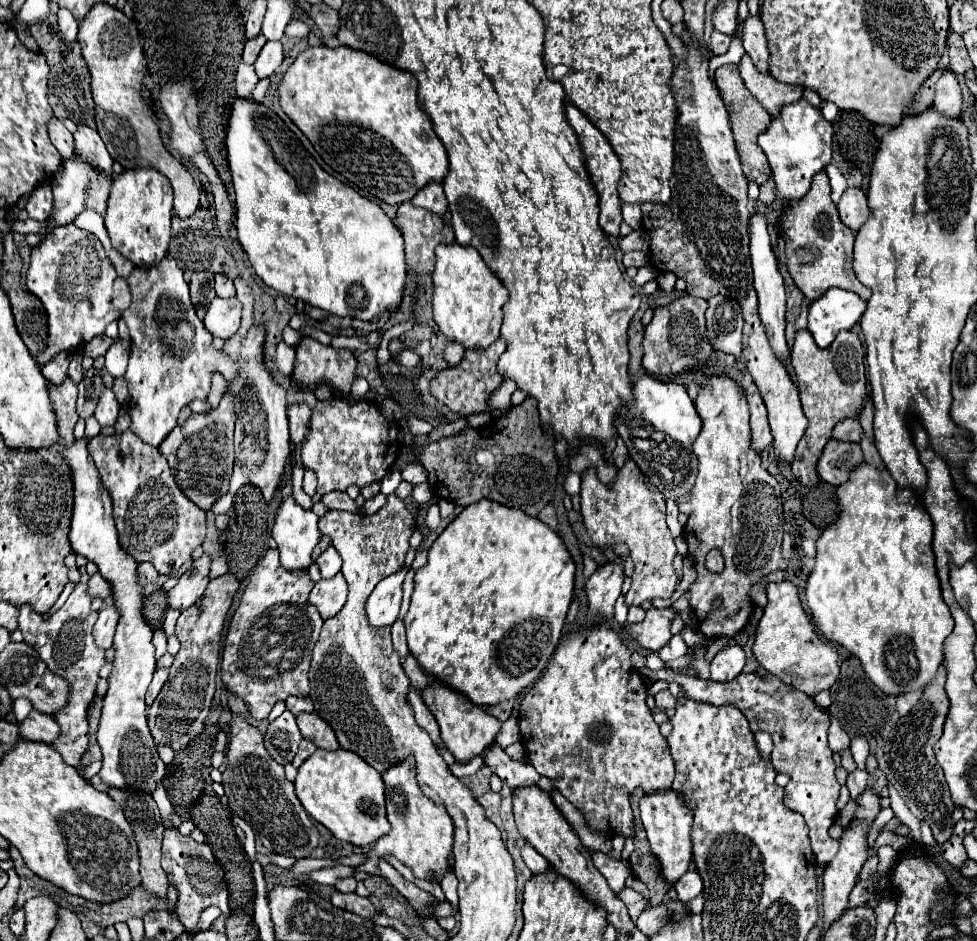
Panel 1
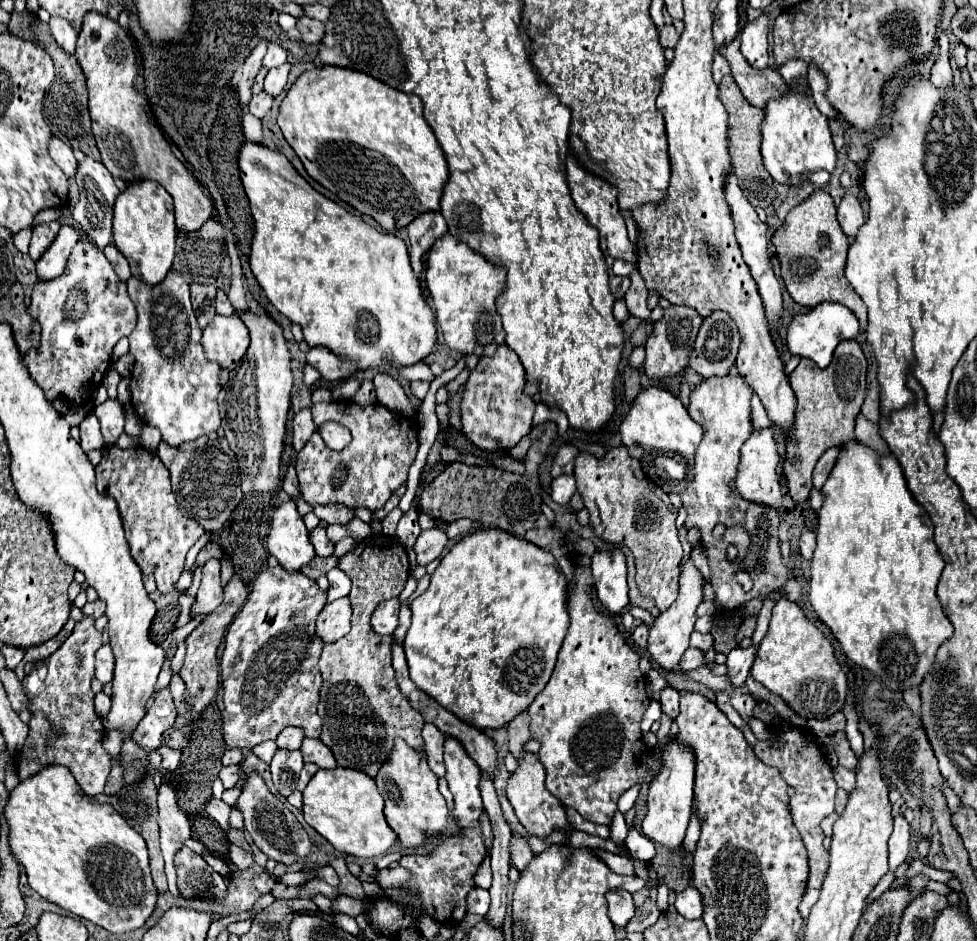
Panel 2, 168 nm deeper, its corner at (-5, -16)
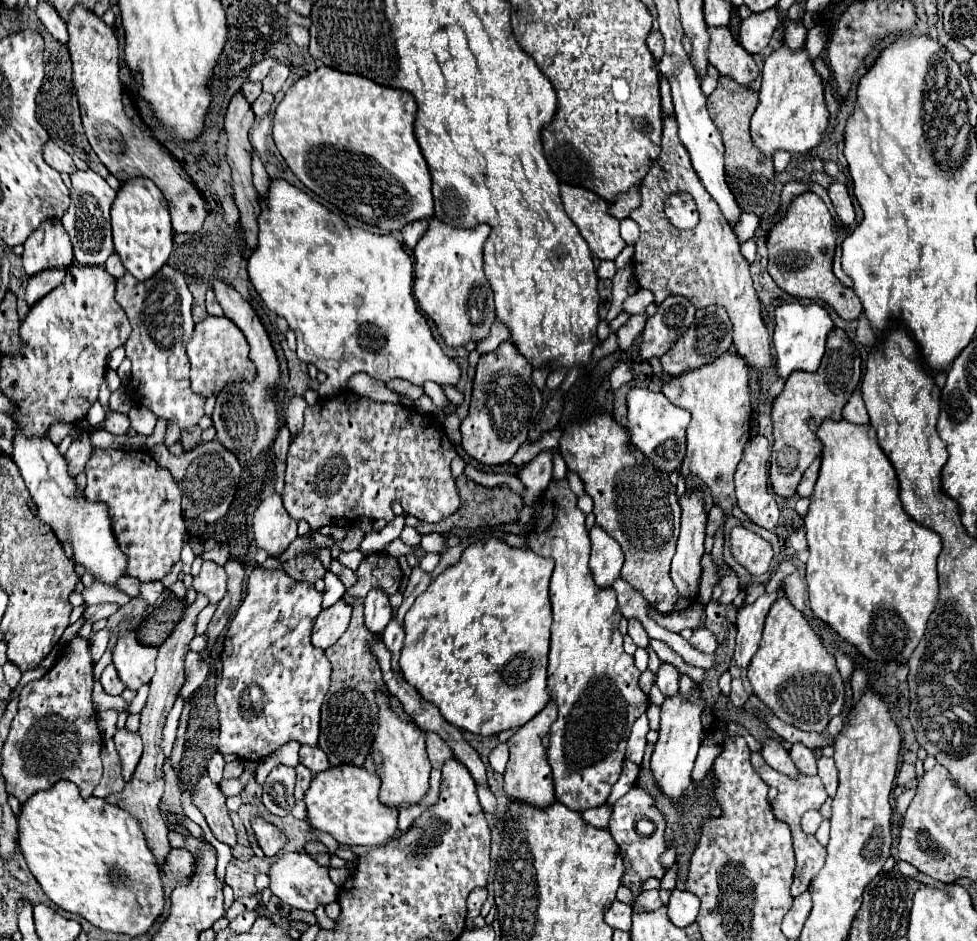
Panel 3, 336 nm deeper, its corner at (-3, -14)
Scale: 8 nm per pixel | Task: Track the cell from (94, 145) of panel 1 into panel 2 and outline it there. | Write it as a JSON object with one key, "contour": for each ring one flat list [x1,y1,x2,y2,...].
{"contour":[[87,156,75,174,75,180,79,184,79,202,69,212,73,216,73,222,79,224,81,230,87,232,87,240,93,242,99,250,103,250,107,244,111,244,113,232,111,232,111,218,113,218,113,202,119,194,119,188,113,182,111,172,105,168,103,162]]}

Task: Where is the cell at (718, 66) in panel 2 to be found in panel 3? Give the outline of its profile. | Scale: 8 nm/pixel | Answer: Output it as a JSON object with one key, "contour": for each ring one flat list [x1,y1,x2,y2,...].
{"contour":[[709,66,709,68,707,68,707,74,705,74,703,80,701,80,701,90,703,90,705,96,711,96,711,92,713,92,715,86,717,86,717,80,719,80,719,76,717,76,715,68]]}

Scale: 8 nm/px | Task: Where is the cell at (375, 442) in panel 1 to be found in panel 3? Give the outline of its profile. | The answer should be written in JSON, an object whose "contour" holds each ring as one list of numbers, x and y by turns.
{"contour":[[345,390,307,406,303,430,291,440,287,452,285,488,281,494,283,506,293,520,305,520,311,532,333,524,333,520,351,522,351,512,355,518,367,516,371,520,383,518,391,522,393,500,401,502,405,514,411,514,421,522,435,524,455,514,461,506,455,478,451,476,451,460,455,456,455,446,445,436,445,430,437,428,431,414,409,410,401,404,375,402]]}

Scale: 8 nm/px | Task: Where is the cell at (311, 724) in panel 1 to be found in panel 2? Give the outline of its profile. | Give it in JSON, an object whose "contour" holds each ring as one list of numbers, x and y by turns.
{"contour":[[305,738,301,744,301,752,303,752,305,762,313,762,321,768,335,768,337,766,333,752,317,738]]}

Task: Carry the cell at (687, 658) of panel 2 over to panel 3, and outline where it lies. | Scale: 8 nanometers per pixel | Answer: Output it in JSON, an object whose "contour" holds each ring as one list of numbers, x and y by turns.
{"contour":[[705,626,693,630,693,636,689,638,689,644,693,648,705,652,705,654,711,654,711,652,717,650,717,638,715,638,715,634,709,628,705,628]]}

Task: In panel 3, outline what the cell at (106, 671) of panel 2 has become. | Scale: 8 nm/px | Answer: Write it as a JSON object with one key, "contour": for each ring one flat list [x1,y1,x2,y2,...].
{"contour":[[109,664,109,666,103,670,99,682,101,682,103,690,105,690,107,694,113,694,113,696,119,696,119,694,125,690,125,684,121,684,121,680,119,680,117,670,115,670,113,664]]}

